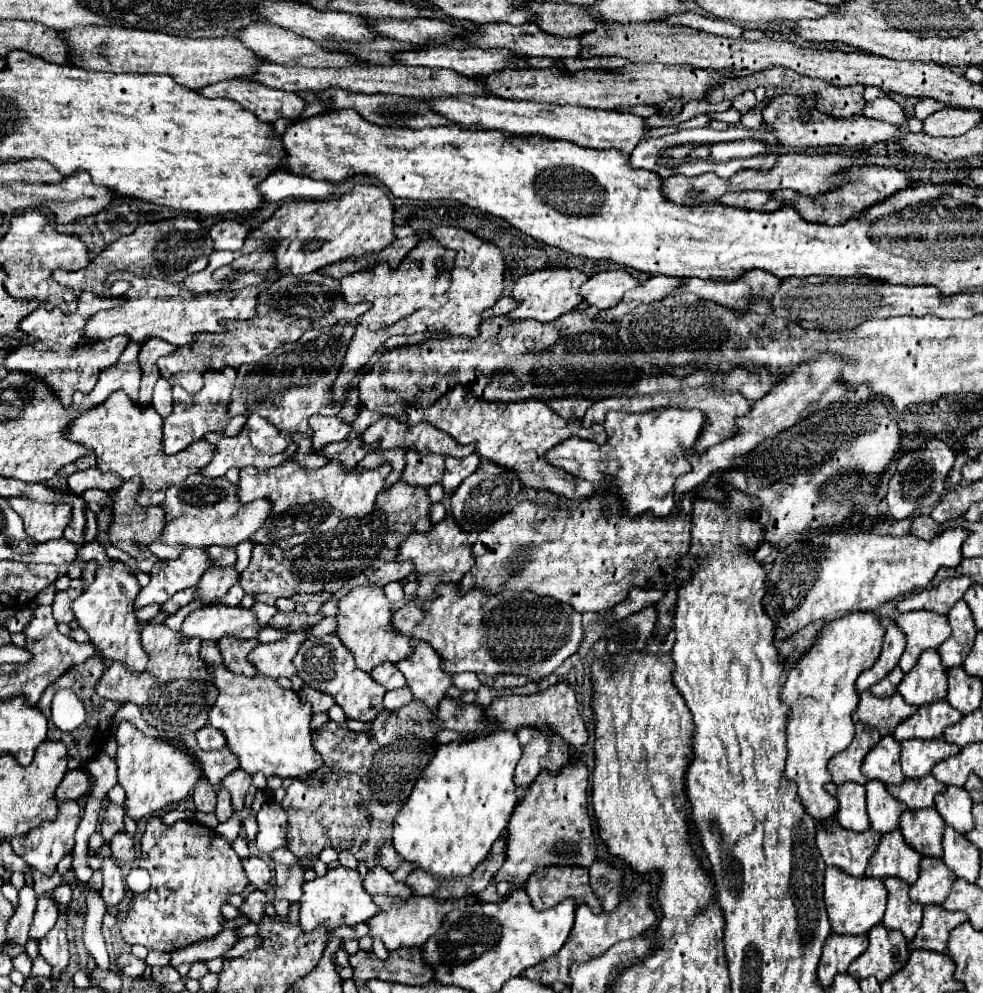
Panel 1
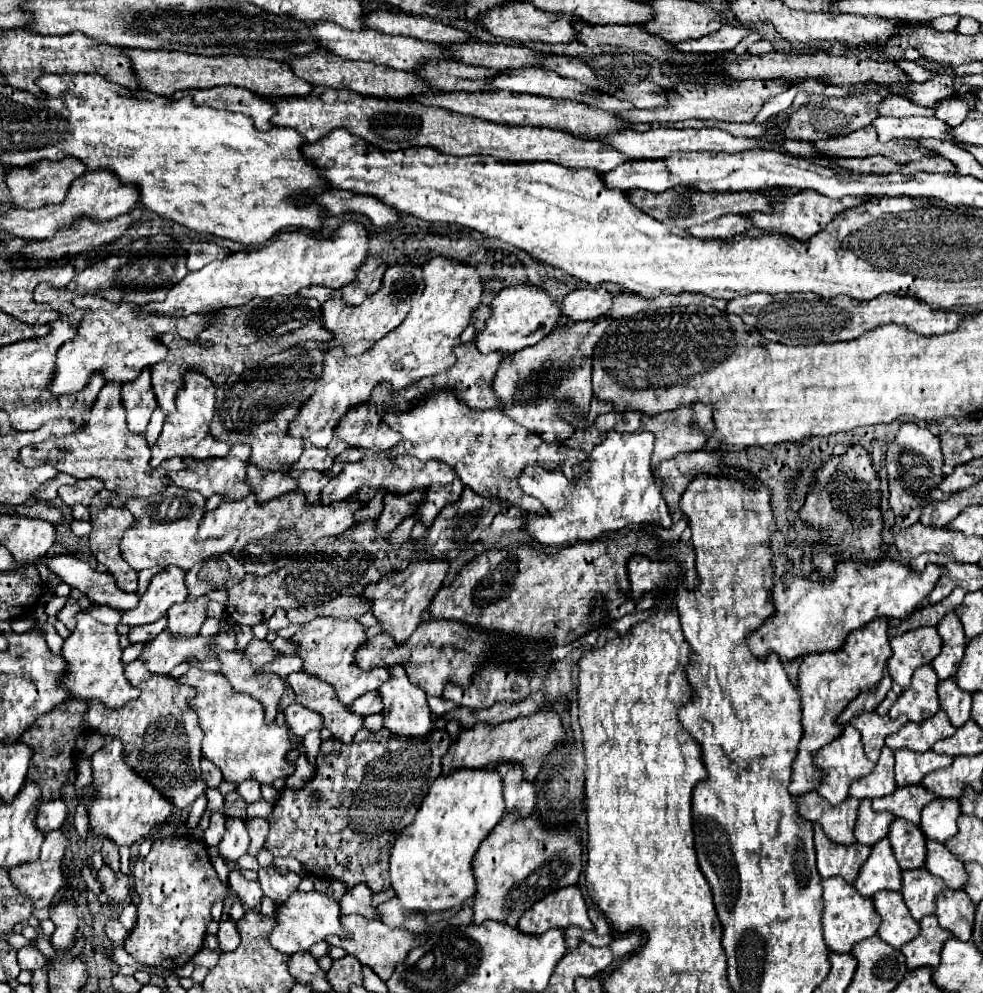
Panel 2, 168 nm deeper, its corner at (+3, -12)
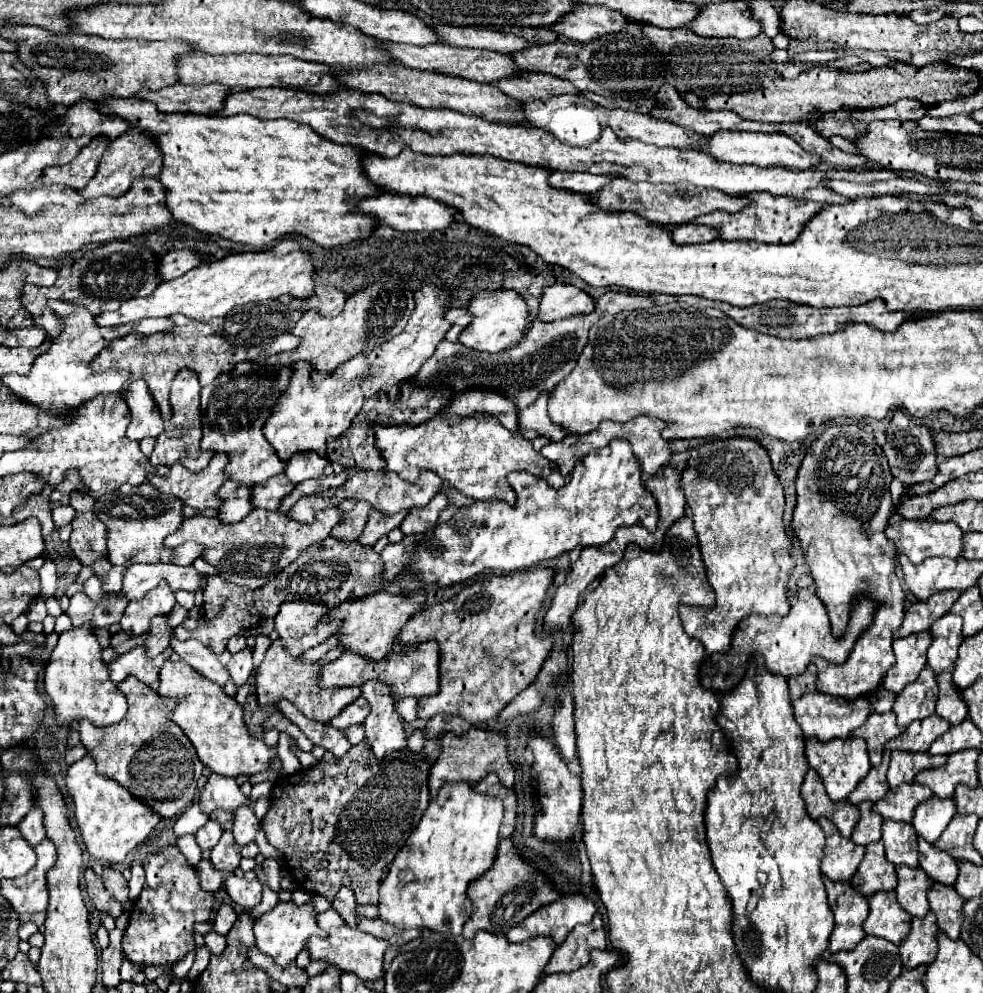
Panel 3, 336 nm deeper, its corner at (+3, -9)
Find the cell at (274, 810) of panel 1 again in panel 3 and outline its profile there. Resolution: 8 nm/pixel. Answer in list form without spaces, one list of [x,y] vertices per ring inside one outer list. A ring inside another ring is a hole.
[[[241,806],[235,810],[235,824],[233,824],[233,836],[239,846],[251,844],[255,840],[255,834],[259,832],[259,820],[255,812],[249,806]]]

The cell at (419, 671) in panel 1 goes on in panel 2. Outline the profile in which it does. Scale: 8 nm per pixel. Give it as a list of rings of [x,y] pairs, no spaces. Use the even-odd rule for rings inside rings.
[[[389,667],[391,679],[379,687],[379,695],[383,701],[383,725],[389,729],[393,737],[423,737],[433,729],[431,711],[427,705],[427,695],[419,687],[413,687],[409,679],[405,679],[405,671],[401,667]]]

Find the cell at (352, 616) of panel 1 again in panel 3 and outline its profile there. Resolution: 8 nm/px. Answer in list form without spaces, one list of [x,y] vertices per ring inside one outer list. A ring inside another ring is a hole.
[[[277,638],[267,654],[265,660],[259,666],[259,674],[257,674],[257,698],[259,704],[265,706],[269,702],[279,702],[281,698],[291,700],[293,704],[297,704],[297,708],[301,712],[305,712],[307,718],[313,718],[317,722],[329,722],[333,716],[337,716],[337,712],[341,712],[341,708],[345,708],[345,704],[357,700],[361,696],[361,688],[317,688],[317,676],[321,676],[321,668],[325,666],[325,660],[317,660],[317,662],[309,662],[303,656],[293,656],[285,650],[285,644],[281,638]]]

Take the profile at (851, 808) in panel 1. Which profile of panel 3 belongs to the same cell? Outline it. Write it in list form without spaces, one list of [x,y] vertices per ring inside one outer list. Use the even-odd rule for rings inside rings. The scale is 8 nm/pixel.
[[[803,778],[803,800],[805,800],[807,812],[813,818],[825,816],[825,818],[833,820],[833,824],[837,826],[837,830],[841,832],[841,836],[851,838],[851,832],[853,832],[853,828],[855,828],[855,824],[859,820],[859,808],[853,806],[853,804],[849,804],[849,802],[845,802],[845,800],[841,800],[841,802],[827,802],[827,800],[823,800],[821,806],[817,802],[813,802],[811,798],[813,798],[815,790],[821,788],[821,780],[819,778],[815,778],[815,782],[811,782],[811,786],[807,782],[807,788],[809,790],[805,790],[805,778]]]

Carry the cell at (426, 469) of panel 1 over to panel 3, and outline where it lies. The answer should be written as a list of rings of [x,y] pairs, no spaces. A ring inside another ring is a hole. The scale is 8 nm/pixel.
[[[369,512],[369,522],[363,530],[363,534],[359,536],[361,544],[363,546],[373,546],[381,536],[389,534],[393,528],[399,528],[403,518],[407,516],[409,512],[397,512],[393,516],[381,516],[381,512]]]

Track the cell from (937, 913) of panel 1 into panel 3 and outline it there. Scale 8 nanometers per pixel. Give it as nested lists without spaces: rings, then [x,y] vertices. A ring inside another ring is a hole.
[[[913,918],[911,934],[899,946],[903,966],[917,968],[921,964],[931,964],[937,956],[937,936],[939,928],[935,922]]]

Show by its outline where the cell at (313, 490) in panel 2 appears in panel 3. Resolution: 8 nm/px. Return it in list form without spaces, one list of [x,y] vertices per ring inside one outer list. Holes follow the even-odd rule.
[[[285,474],[269,478],[265,484],[257,484],[253,488],[253,504],[255,508],[265,510],[279,510],[285,496],[289,496],[295,490],[295,484],[289,482]]]

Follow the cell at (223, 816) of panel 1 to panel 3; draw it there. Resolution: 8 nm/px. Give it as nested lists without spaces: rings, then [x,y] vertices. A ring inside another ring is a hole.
[[[209,820],[201,830],[197,830],[197,834],[195,834],[195,840],[197,840],[197,844],[201,846],[201,850],[205,850],[205,848],[213,848],[215,844],[217,844],[217,840],[221,838],[221,824],[217,824],[215,820]]]

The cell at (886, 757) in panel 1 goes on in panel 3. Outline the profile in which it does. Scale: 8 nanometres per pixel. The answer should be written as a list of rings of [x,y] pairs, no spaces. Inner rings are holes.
[[[889,750],[883,752],[883,762],[879,766],[871,768],[871,772],[859,782],[859,786],[849,796],[849,802],[859,804],[863,800],[869,800],[869,802],[881,800],[881,796],[885,796],[889,790],[887,768],[889,768]]]

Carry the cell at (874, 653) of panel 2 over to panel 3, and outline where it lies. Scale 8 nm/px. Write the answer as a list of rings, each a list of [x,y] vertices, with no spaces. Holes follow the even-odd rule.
[[[831,424],[821,436],[817,436],[817,440],[813,440],[797,476],[799,476],[797,478],[797,506],[795,506],[791,528],[795,536],[801,540],[805,562],[813,574],[816,594],[827,609],[834,636],[841,636],[845,632],[845,626],[849,620],[849,604],[851,604],[851,598],[857,594],[857,588],[877,588],[879,608],[877,608],[875,620],[857,638],[847,662],[831,664],[821,658],[813,660],[813,664],[817,666],[815,686],[819,692],[843,696],[843,700],[855,700],[861,694],[873,692],[885,678],[887,670],[895,664],[895,656],[891,648],[893,630],[901,626],[903,614],[905,614],[903,610],[905,594],[903,594],[901,582],[895,576],[897,548],[885,536],[889,516],[893,514],[893,502],[889,494],[889,484],[893,476],[887,464],[887,456],[877,446],[871,428],[865,424],[843,424],[843,426]]]

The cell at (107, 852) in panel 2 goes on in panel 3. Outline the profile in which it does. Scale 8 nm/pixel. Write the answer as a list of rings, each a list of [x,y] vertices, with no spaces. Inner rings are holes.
[[[105,866],[103,868],[103,880],[105,880],[105,888],[123,904],[129,896],[127,880],[123,878],[123,874],[119,870],[113,870],[111,866]]]

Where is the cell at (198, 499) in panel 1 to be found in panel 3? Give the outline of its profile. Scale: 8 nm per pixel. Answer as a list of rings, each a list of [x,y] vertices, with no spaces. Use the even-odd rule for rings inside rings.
[[[149,482],[141,486],[125,484],[117,492],[101,496],[95,504],[95,512],[109,530],[107,556],[111,564],[129,568],[139,562],[143,564],[171,562],[175,548],[165,548],[163,540],[177,532],[177,528],[183,522],[183,504],[181,500],[177,500],[177,496],[165,496],[163,492],[157,492],[157,488],[153,488]]]

